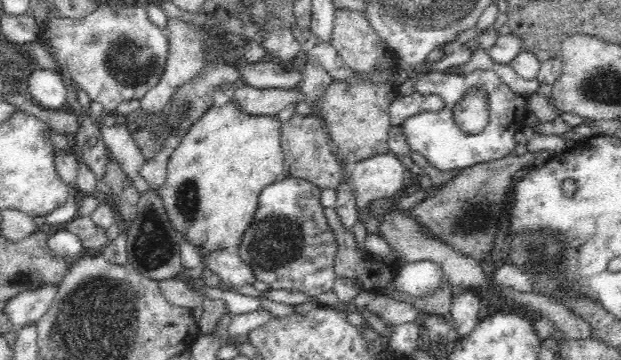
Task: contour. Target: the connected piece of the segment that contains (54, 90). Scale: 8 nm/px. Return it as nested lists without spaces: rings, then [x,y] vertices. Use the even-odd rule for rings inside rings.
[[[35,70],[27,80],[27,96],[45,109],[58,110],[67,104],[66,83],[51,70]]]

